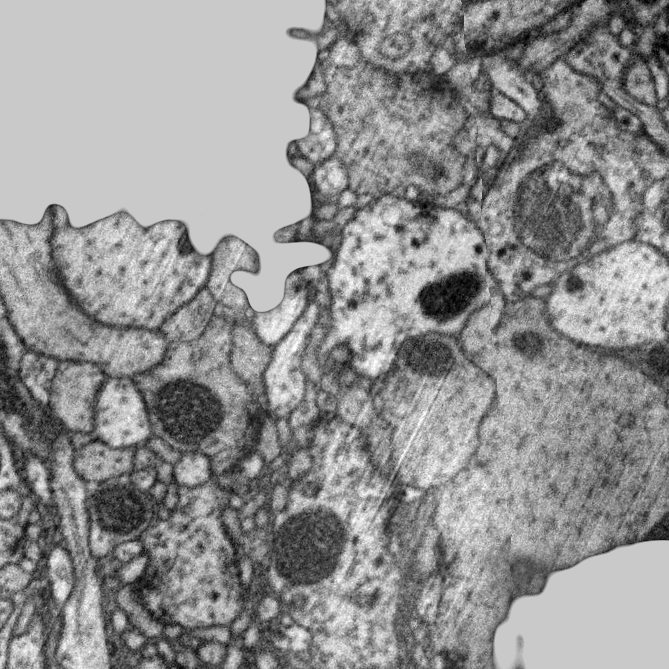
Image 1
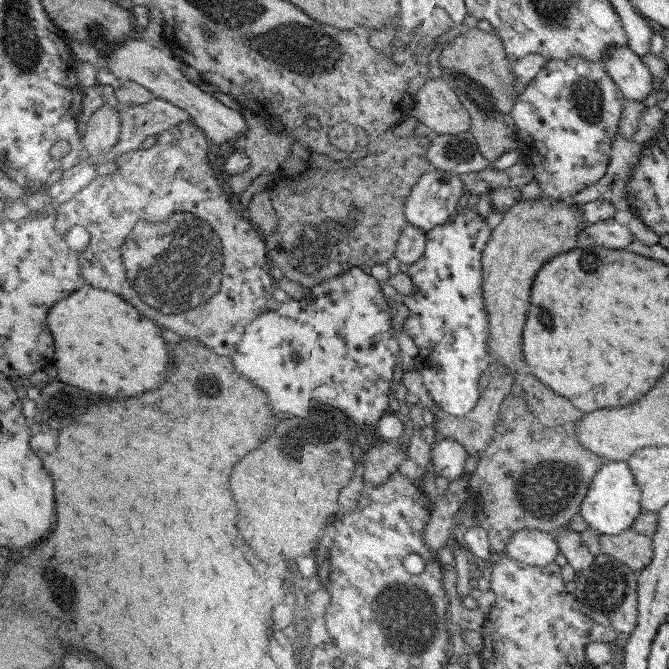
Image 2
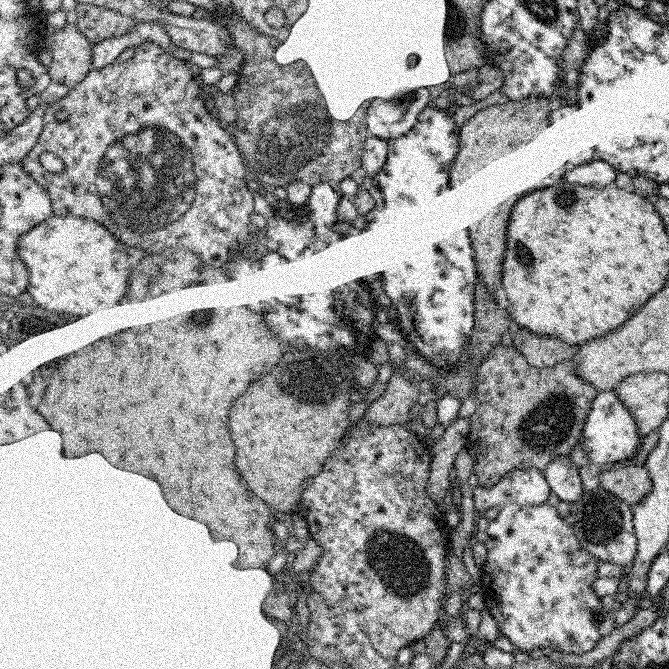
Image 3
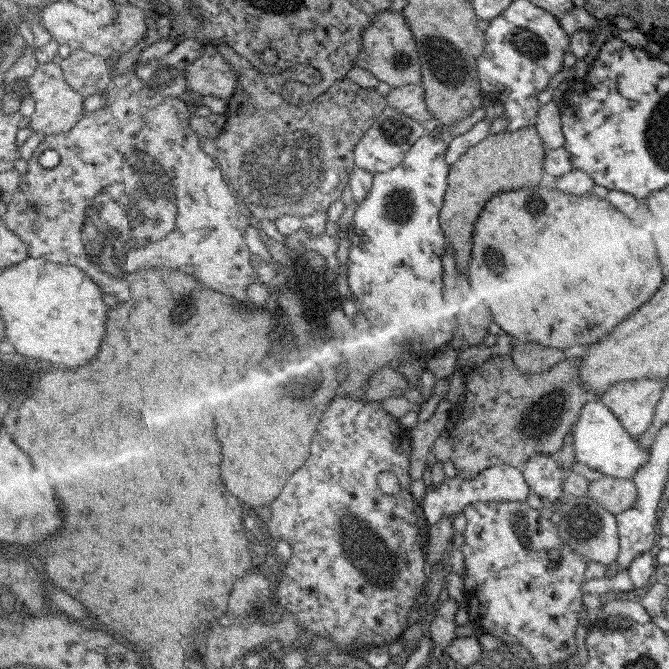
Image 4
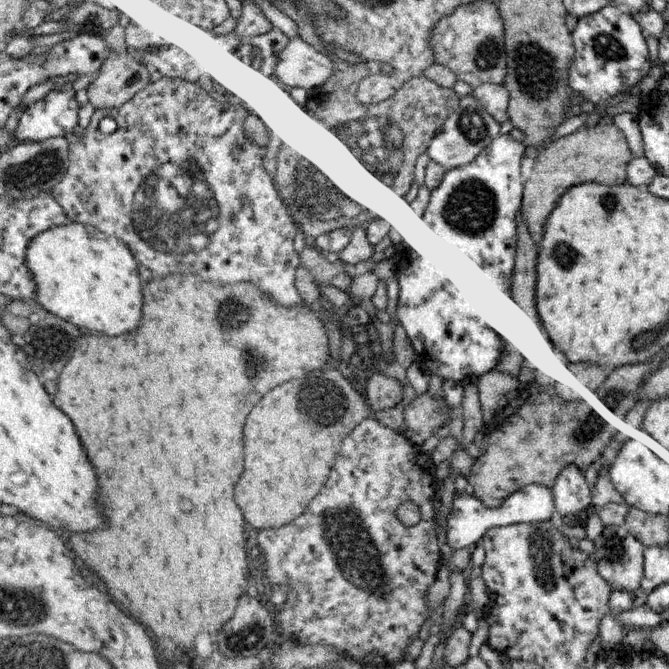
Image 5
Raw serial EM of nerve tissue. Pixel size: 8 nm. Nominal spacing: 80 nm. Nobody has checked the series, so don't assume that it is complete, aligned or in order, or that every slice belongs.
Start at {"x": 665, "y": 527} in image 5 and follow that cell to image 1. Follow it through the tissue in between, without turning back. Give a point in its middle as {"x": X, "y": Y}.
{"x": 94, "y": 462}

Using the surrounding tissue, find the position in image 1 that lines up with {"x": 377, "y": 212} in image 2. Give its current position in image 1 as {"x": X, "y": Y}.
{"x": 363, "y": 140}

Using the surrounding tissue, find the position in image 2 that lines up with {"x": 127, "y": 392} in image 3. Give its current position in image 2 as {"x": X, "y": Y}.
{"x": 135, "y": 449}

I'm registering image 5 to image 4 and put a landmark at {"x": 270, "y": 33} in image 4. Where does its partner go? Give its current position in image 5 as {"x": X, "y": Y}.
{"x": 353, "y": 24}

